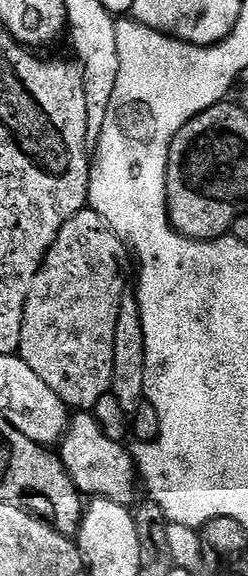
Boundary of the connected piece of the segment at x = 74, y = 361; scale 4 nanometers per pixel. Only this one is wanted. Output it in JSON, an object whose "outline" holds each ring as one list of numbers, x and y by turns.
{"outline":[[87,207,76,215,72,215,72,219,68,219,64,223,64,227,60,227,56,239,46,253,46,258,42,260,42,265,38,268,38,274,32,279,32,287,28,291,28,299,24,307,24,323,20,331,20,347,17,356,21,357,24,363,28,363,28,367,32,367,32,371,36,371,36,375,40,375,40,379,44,379,44,383,48,383,48,387,52,387,52,391,56,391,56,395,60,395,60,399,66,405,67,410,93,411,96,402,103,395,110,392,110,384,112,383,112,343,116,343,116,319,120,315,122,299,127,292,126,281,122,278,122,253,124,254,124,242,110,230,109,223,95,209]]}

